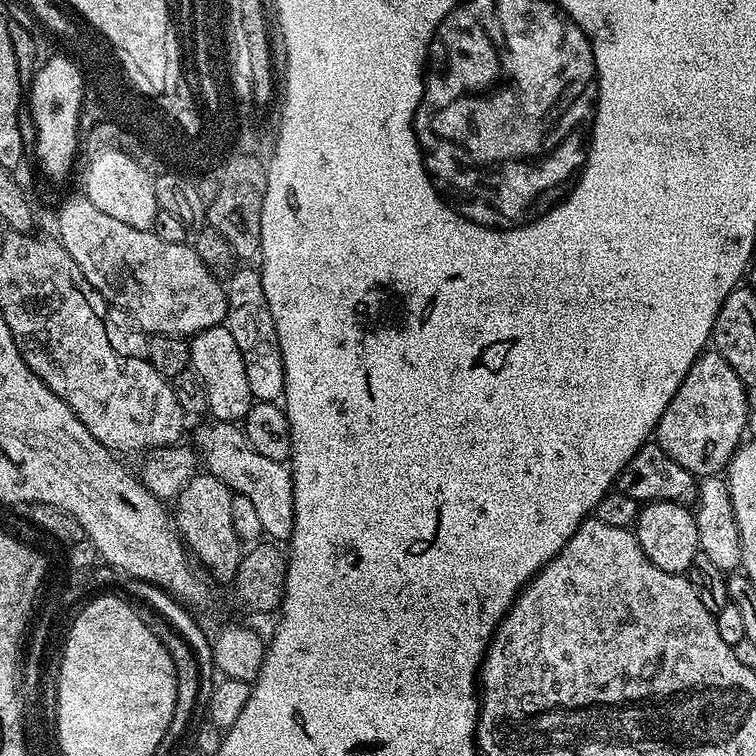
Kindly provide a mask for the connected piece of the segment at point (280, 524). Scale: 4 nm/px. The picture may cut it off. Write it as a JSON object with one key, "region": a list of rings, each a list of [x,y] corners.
{"region":[[[207,422],[196,432],[195,451],[198,453],[199,459],[206,467],[207,475],[213,476],[221,480],[224,485],[232,489],[233,493],[238,496],[250,498],[254,510],[258,510],[258,522],[262,522],[264,532],[272,535],[271,539],[276,542],[280,540],[287,541],[292,535],[292,527],[294,526],[294,490],[292,489],[292,474],[287,463],[275,460],[274,458],[266,458],[262,454],[258,454],[258,450],[254,450],[250,446],[248,439],[244,437],[243,431],[235,423],[232,422]]]}

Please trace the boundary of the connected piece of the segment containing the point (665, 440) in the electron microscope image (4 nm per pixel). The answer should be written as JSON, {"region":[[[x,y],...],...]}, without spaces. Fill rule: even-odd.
{"region":[[[714,350],[701,352],[656,424],[655,443],[678,466],[697,478],[723,473],[748,430],[748,392],[734,366],[722,354]]]}

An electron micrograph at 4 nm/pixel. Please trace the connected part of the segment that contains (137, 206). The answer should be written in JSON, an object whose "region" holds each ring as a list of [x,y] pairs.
{"region":[[[98,152],[91,157],[88,169],[84,172],[83,195],[103,214],[110,214],[136,230],[149,230],[156,223],[156,199],[154,198],[154,186],[150,186],[150,180],[145,176],[142,166],[134,162],[126,154],[117,152]]]}

